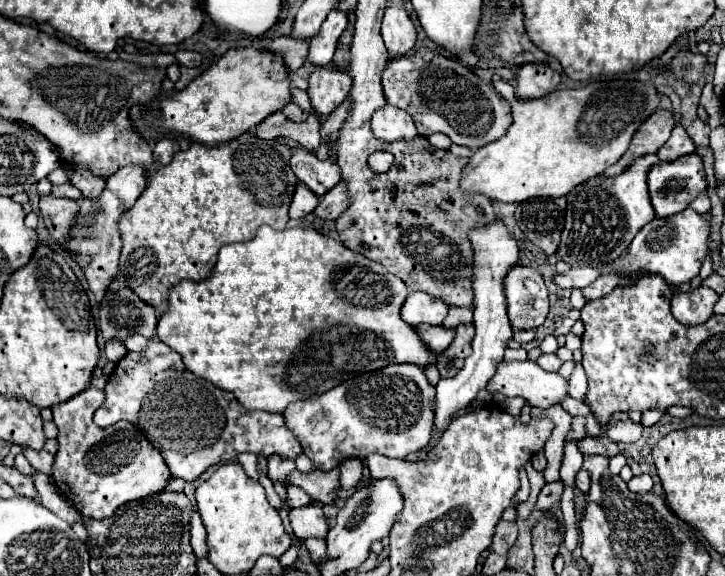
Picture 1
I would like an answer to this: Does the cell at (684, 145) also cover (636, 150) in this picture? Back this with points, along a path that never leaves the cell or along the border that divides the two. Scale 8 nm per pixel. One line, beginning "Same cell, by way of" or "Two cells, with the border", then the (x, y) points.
Two cells, with the border (657, 154), (658, 150), (660, 150), (660, 148), (666, 143), (666, 140), (670, 138), (670, 134), (672, 133), (672, 130), (675, 128), (675, 126)

